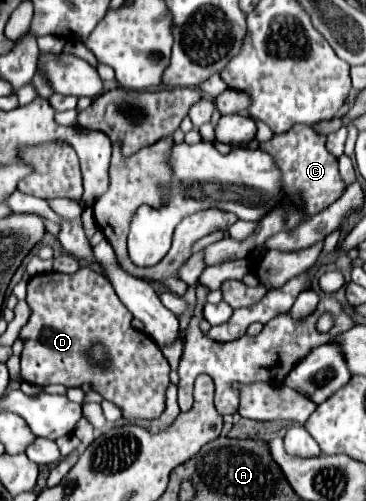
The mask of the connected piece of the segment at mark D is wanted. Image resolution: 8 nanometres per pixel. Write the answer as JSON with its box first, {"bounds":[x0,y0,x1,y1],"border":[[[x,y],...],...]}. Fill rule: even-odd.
{"bounds":[20,266,170,420],"border":[[[84,266],[76,274],[48,272],[32,276],[28,282],[26,302],[32,314],[26,326],[20,330],[20,338],[24,340],[24,350],[20,356],[22,382],[36,386],[82,386],[90,382],[96,392],[100,392],[106,400],[122,410],[124,418],[154,420],[162,416],[162,410],[166,408],[166,384],[170,384],[170,364],[158,346],[143,346],[142,341],[148,336],[132,328],[132,314],[116,298],[114,288],[110,286],[110,282],[106,282],[106,276],[102,272]],[[96,346],[102,346],[108,352],[108,360],[104,366],[94,366],[88,360],[88,350]]]}

